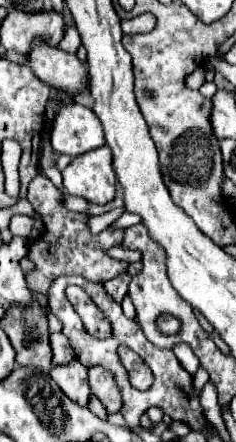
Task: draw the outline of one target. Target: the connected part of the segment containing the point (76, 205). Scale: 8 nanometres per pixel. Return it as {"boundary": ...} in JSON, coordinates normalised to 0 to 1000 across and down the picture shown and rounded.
{"boundary":[[[271,441],[271,459],[297,477],[364,477],[373,468],[373,455],[364,450],[339,450],[339,446],[305,446],[305,441]]]}

